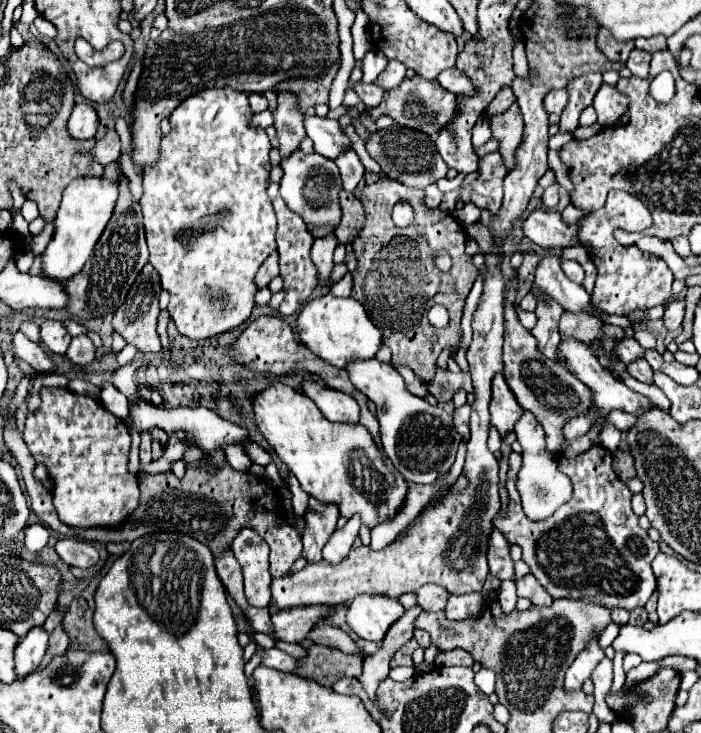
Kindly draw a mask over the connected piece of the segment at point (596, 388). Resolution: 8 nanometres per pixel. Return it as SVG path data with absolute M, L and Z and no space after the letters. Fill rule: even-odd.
M564 341L560 343L560 351L566 355L566 367L570 369L570 373L574 373L582 383L586 383L592 391L594 391L594 407L598 409L598 423L594 425L598 431L602 431L602 423L606 421L606 417L614 411L614 409L620 409L620 411L626 411L626 413L634 413L636 415L636 409L638 409L638 399L640 395L634 393L632 389L628 389L620 379L616 379L608 369L602 369L602 365L598 363L598 359L588 351L586 345L580 345L578 341Z

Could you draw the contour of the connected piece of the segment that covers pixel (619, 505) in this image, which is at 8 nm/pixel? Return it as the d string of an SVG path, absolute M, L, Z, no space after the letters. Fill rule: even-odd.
M596 445L588 453L568 461L560 459L560 469L570 477L574 485L572 499L562 505L550 519L546 521L530 521L522 507L520 497L516 491L516 475L520 469L520 453L510 453L510 471L506 479L506 491L508 491L508 511L506 517L498 517L494 525L502 531L506 541L510 545L522 547L522 561L530 565L532 575L540 581L540 585L554 597L554 599L582 599L612 607L624 607L628 611L636 607L644 607L646 601L652 597L656 587L656 577L652 573L652 561L658 555L658 543L648 537L648 533L638 525L638 515L630 507L632 493L628 487L618 479L618 475L612 469L612 453L604 447Z

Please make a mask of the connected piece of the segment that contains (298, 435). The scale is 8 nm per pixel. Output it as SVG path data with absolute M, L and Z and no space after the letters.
M276 383L256 395L254 419L264 439L296 475L300 487L320 503L336 505L342 517L350 519L358 515L362 525L370 529L394 519L406 501L408 483L378 451L368 429L362 425L344 425L358 423L360 407L354 397L318 383L306 383L304 393Z

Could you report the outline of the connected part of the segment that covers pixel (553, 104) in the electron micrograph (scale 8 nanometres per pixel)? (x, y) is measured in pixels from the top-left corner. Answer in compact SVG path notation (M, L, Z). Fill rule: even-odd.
M566 89L550 91L550 93L546 95L546 99L544 99L546 111L548 111L548 113L556 113L556 115L560 115L560 113L564 111L566 103L568 103L568 91L566 91Z

